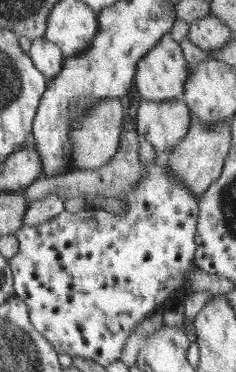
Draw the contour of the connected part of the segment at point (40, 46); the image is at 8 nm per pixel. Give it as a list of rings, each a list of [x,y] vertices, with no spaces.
[[[45,36],[31,41],[28,55],[49,81],[63,71],[63,61],[65,58],[61,48],[49,41]]]

